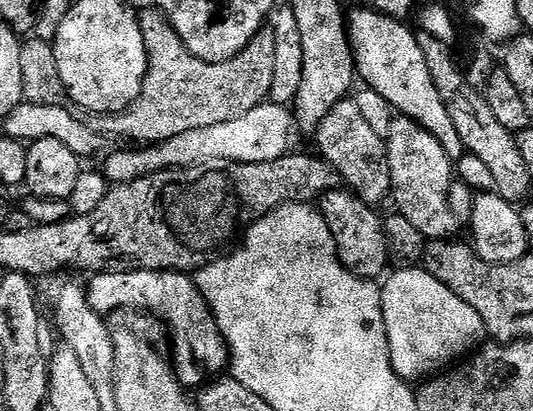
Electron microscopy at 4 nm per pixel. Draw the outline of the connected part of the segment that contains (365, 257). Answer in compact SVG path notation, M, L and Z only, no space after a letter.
M347 189L327 191L318 200L318 210L326 221L336 242L336 255L340 263L357 279L379 280L389 270L388 242L384 232L384 219L377 208L363 203Z

